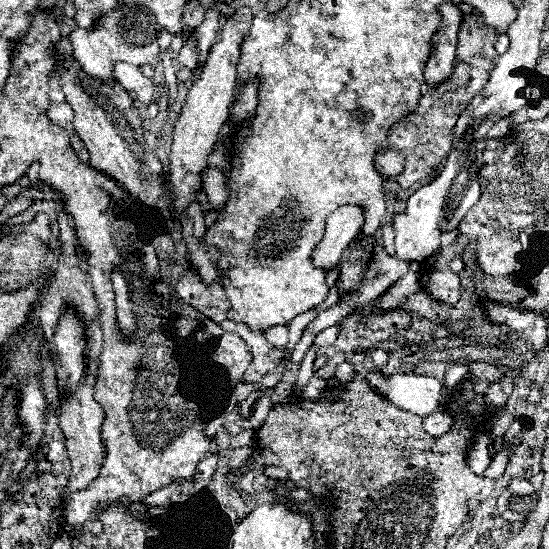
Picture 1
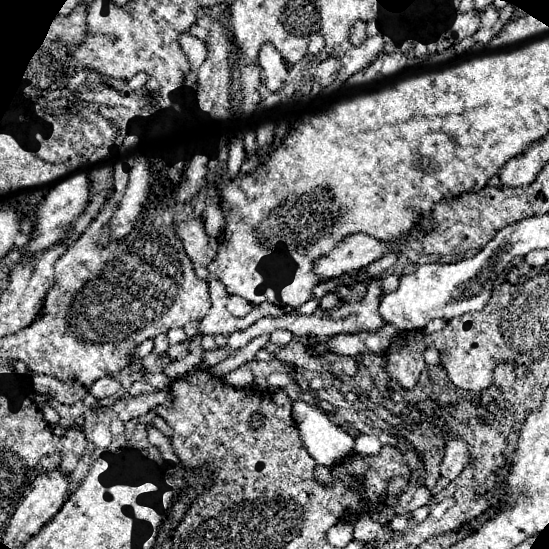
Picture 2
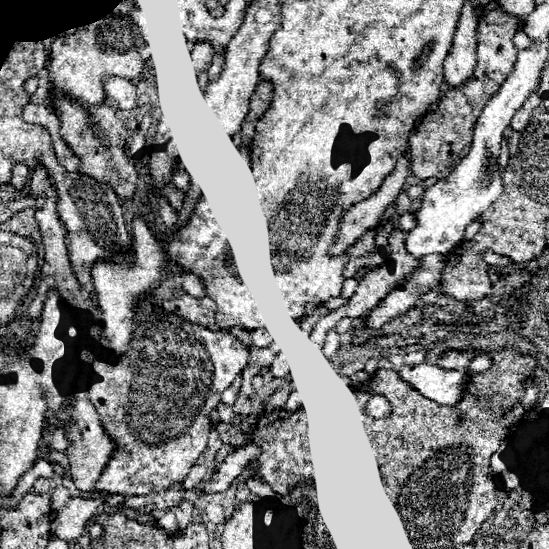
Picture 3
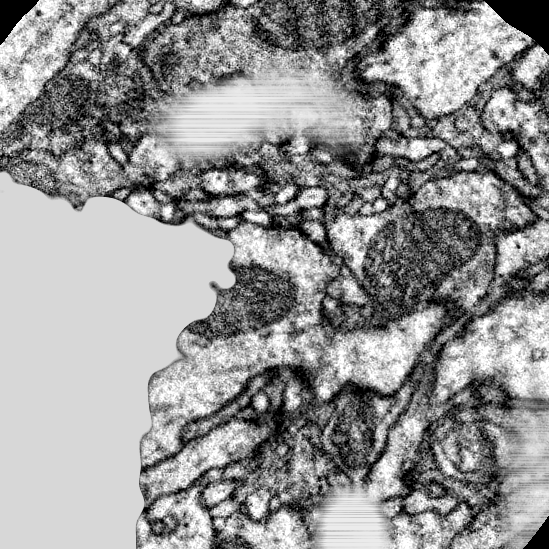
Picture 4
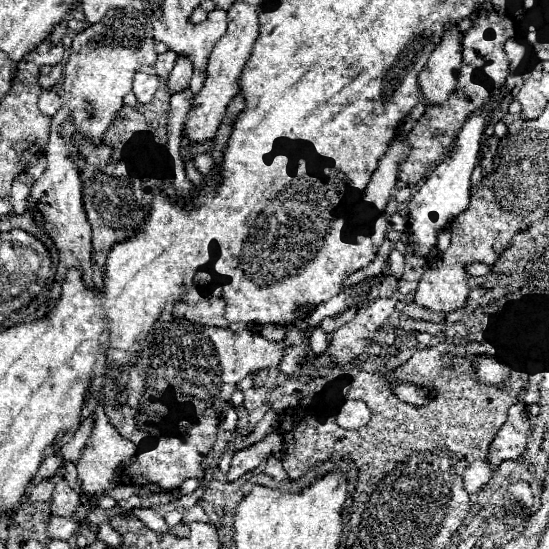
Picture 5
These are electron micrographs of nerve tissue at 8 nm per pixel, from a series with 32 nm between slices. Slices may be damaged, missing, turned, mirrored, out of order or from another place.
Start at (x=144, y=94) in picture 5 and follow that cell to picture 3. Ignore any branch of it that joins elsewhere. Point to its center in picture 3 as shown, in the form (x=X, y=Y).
(x=126, y=93)

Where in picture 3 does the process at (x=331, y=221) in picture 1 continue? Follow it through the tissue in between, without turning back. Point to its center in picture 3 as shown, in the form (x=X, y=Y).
(x=365, y=215)

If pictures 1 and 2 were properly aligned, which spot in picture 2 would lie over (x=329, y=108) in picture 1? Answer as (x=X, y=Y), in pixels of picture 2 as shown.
(x=404, y=141)

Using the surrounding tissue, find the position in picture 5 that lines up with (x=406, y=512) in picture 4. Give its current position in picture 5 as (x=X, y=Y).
(x=23, y=173)

